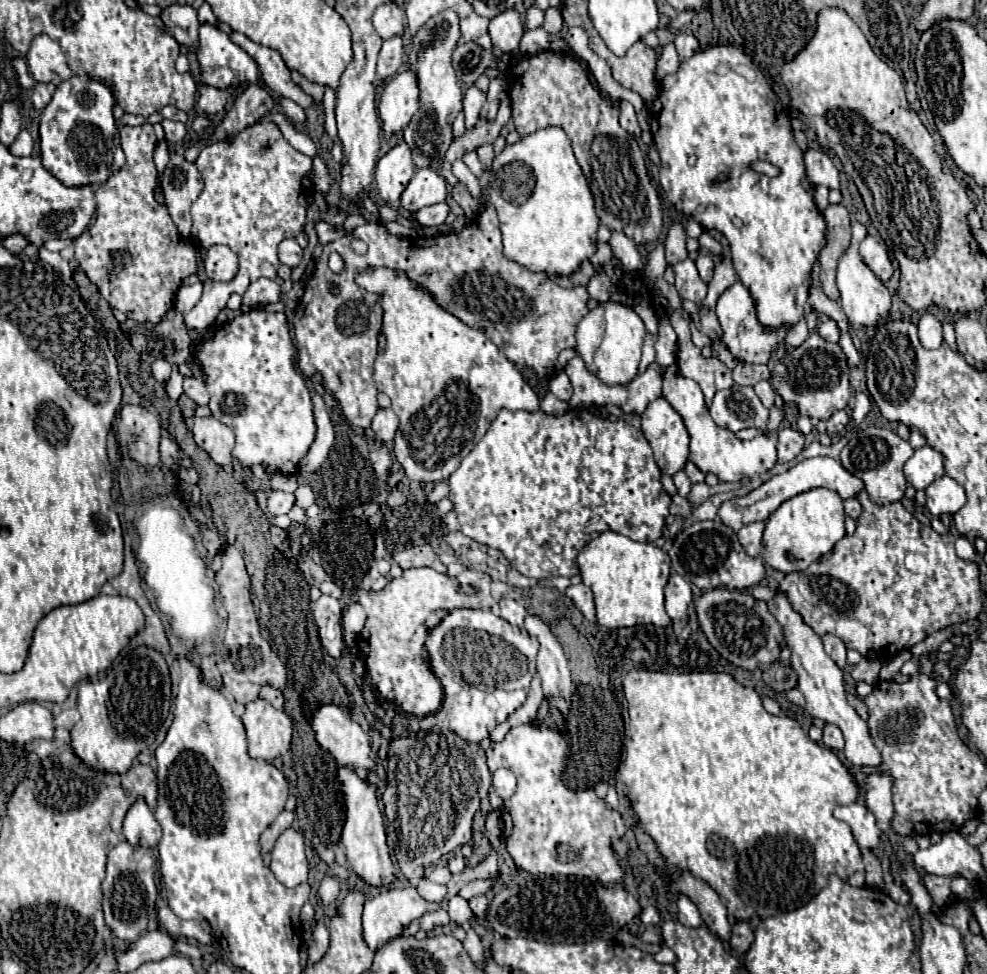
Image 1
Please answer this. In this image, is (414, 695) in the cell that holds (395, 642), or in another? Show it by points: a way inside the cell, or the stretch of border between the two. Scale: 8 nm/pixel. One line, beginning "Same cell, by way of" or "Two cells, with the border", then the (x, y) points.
Same cell, by way of (399, 671)

